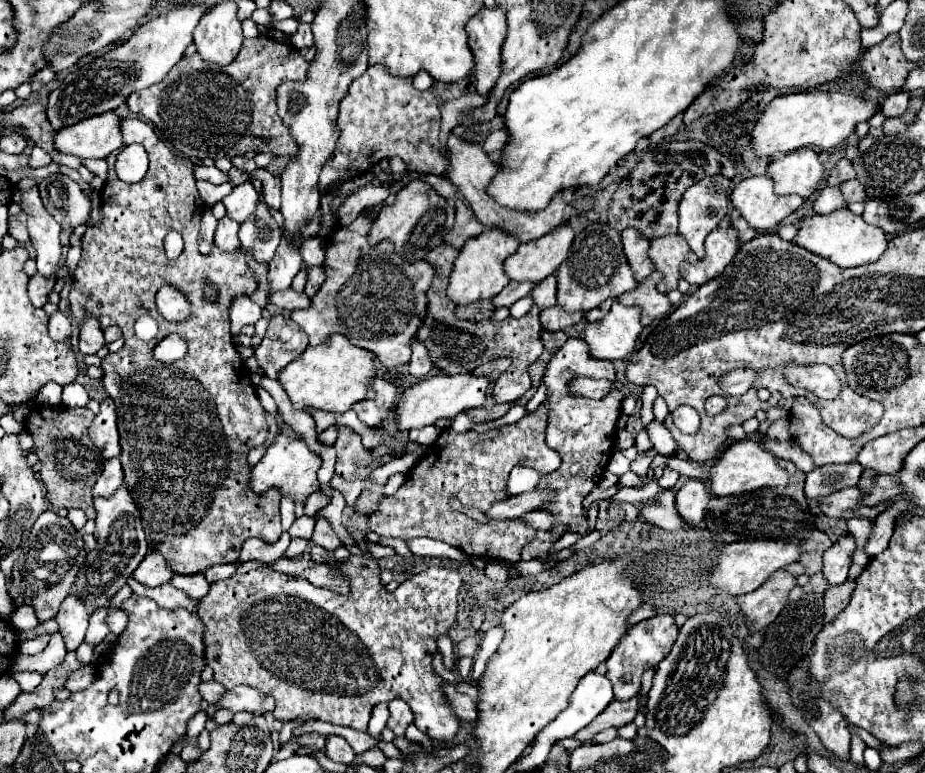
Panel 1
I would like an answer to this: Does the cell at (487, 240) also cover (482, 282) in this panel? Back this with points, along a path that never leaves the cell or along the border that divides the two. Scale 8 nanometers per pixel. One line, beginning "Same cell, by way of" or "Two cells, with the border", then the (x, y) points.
Same cell, by way of (488, 261)

